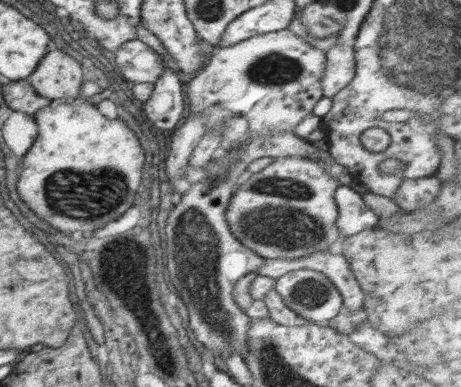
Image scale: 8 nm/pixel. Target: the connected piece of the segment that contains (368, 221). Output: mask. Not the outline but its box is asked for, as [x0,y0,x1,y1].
[335,185,380,238]

